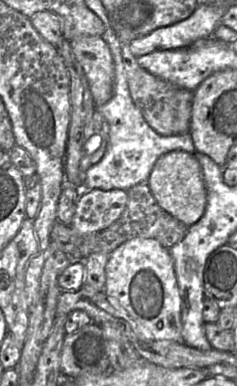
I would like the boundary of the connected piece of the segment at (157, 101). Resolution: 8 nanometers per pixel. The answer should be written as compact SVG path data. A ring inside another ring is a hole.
M121 42L121 52L131 98L136 107L141 111L148 125L158 134L164 136L189 133L194 92L160 79L139 66L137 57L135 57L130 50L130 43Z

